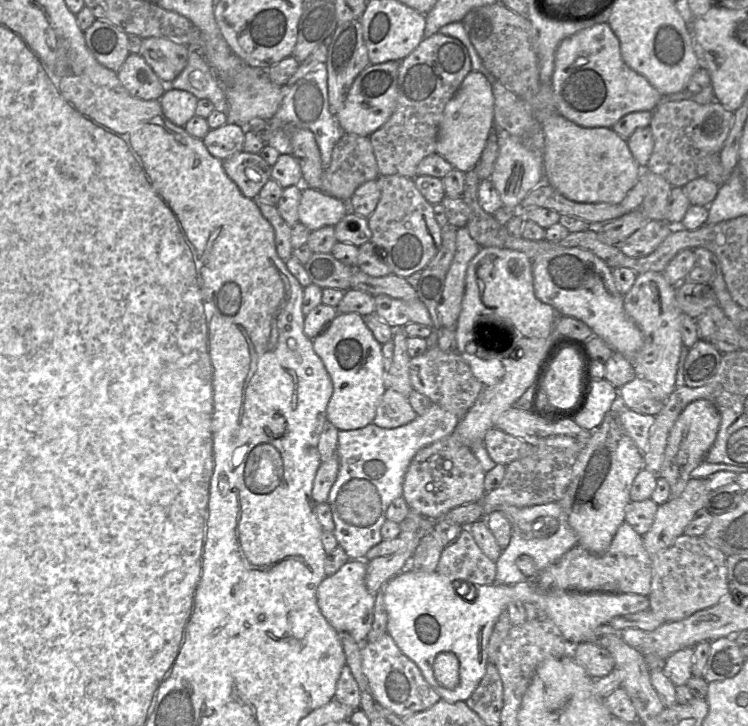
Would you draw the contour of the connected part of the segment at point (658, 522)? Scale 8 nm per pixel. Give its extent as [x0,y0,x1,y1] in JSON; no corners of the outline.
[642,478,709,555]

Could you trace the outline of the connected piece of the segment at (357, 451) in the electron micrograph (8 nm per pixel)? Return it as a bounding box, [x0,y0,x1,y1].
[328,403,459,560]

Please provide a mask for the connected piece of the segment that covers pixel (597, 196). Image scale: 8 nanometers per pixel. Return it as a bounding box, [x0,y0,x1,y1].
[542,113,642,204]

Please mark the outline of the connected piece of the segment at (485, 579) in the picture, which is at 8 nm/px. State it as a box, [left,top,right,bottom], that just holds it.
[436,527,496,585]

